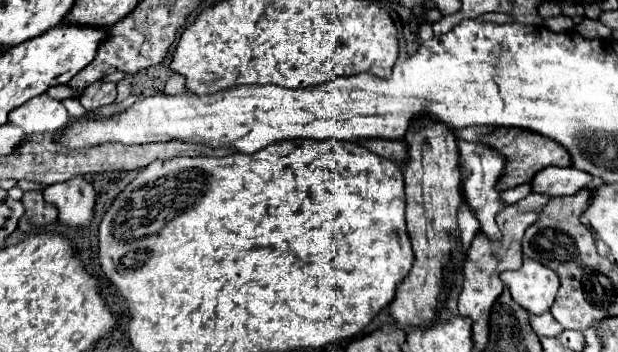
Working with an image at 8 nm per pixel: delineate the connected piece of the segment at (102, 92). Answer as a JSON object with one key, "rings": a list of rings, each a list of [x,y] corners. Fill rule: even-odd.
{"rings":[[[95,82],[85,90],[85,94],[79,98],[85,110],[95,110],[97,106],[113,104],[117,96],[117,84],[115,82]]]}

